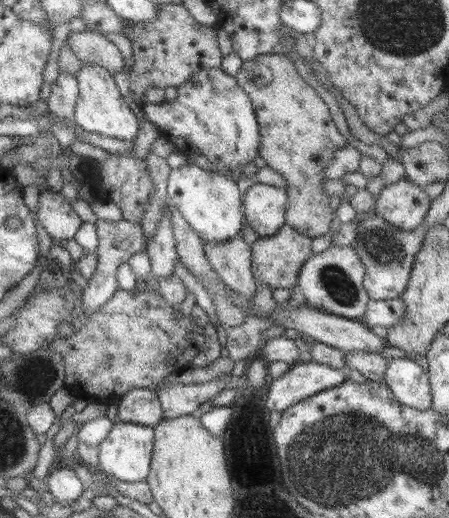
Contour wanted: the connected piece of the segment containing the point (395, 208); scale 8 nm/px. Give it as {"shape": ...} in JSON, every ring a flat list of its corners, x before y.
{"shape":[[402,177,383,185,375,198,374,214,400,230,414,230,424,222,430,206,429,196,417,184]]}

